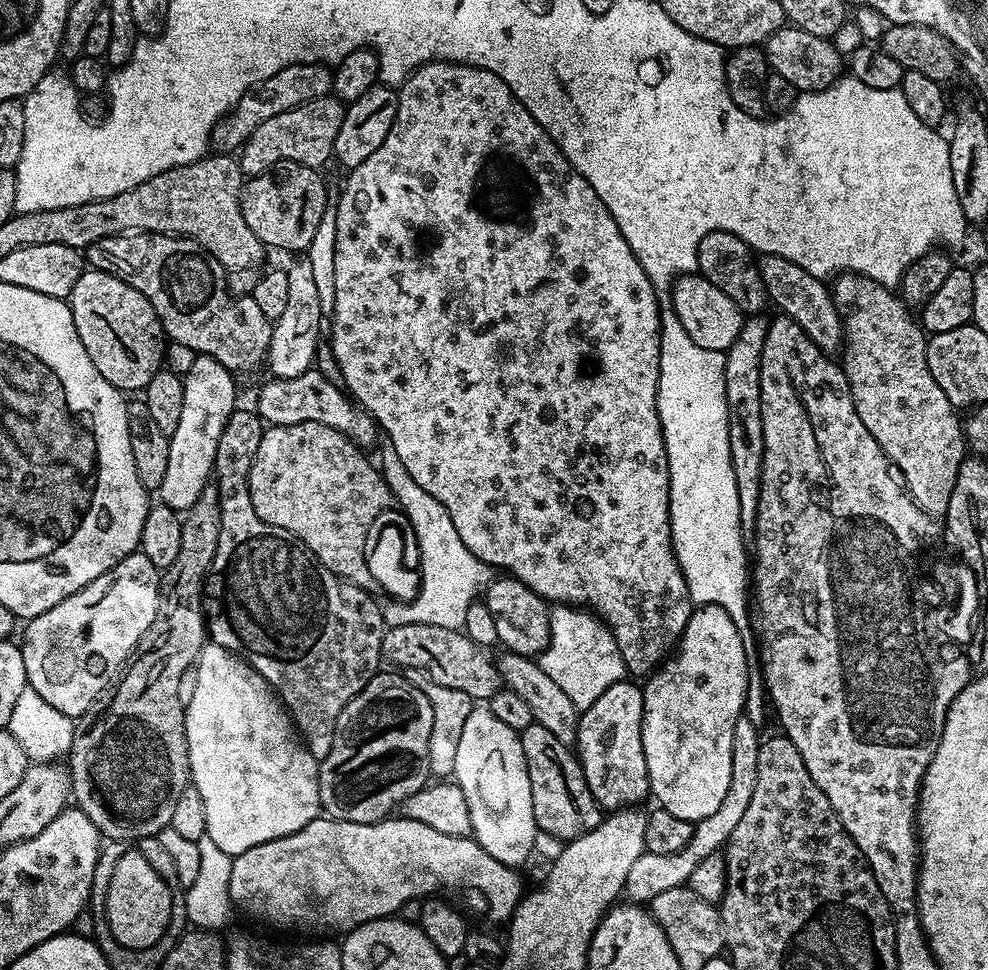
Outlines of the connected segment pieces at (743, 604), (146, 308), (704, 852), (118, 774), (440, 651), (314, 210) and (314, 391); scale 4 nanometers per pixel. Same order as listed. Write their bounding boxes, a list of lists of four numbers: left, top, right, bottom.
[[656,310,750,633],[68,268,166,392],[624,714,762,906],[66,486,220,840],[382,624,505,702],[240,164,330,254],[254,371,378,450]]

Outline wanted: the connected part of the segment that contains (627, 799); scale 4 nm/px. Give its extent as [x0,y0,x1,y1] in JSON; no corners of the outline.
[575,678,648,810]

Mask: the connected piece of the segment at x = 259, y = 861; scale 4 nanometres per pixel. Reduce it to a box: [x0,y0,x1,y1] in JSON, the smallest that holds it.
[229,814,522,938]

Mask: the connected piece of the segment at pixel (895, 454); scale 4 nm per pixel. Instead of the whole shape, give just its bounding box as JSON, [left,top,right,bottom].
[830,272,966,517]

